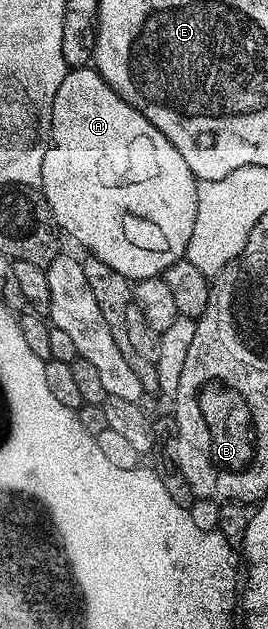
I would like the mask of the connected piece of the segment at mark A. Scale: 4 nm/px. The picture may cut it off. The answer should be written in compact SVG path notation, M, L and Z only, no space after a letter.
M93 66L72 67L67 70L64 81L60 81L60 89L56 89L56 101L52 101L50 144L44 153L44 169L40 184L42 196L48 201L59 228L65 234L67 231L80 246L90 250L89 254L93 258L104 261L104 265L112 265L112 269L116 269L116 273L120 273L125 279L157 279L186 254L188 241L192 237L192 225L196 225L198 185L199 180L194 178L192 169L188 169L188 161L184 161L184 157L176 153L172 141L168 141L168 137L164 137L164 133L160 133L160 129L156 129L156 125L152 125L152 121L148 121L144 113L128 105L128 101L124 101L124 97L120 97L120 93L116 93L116 89L112 89L112 85L108 85L108 81L104 81L104 77L100 77L100 73L95 71Z

